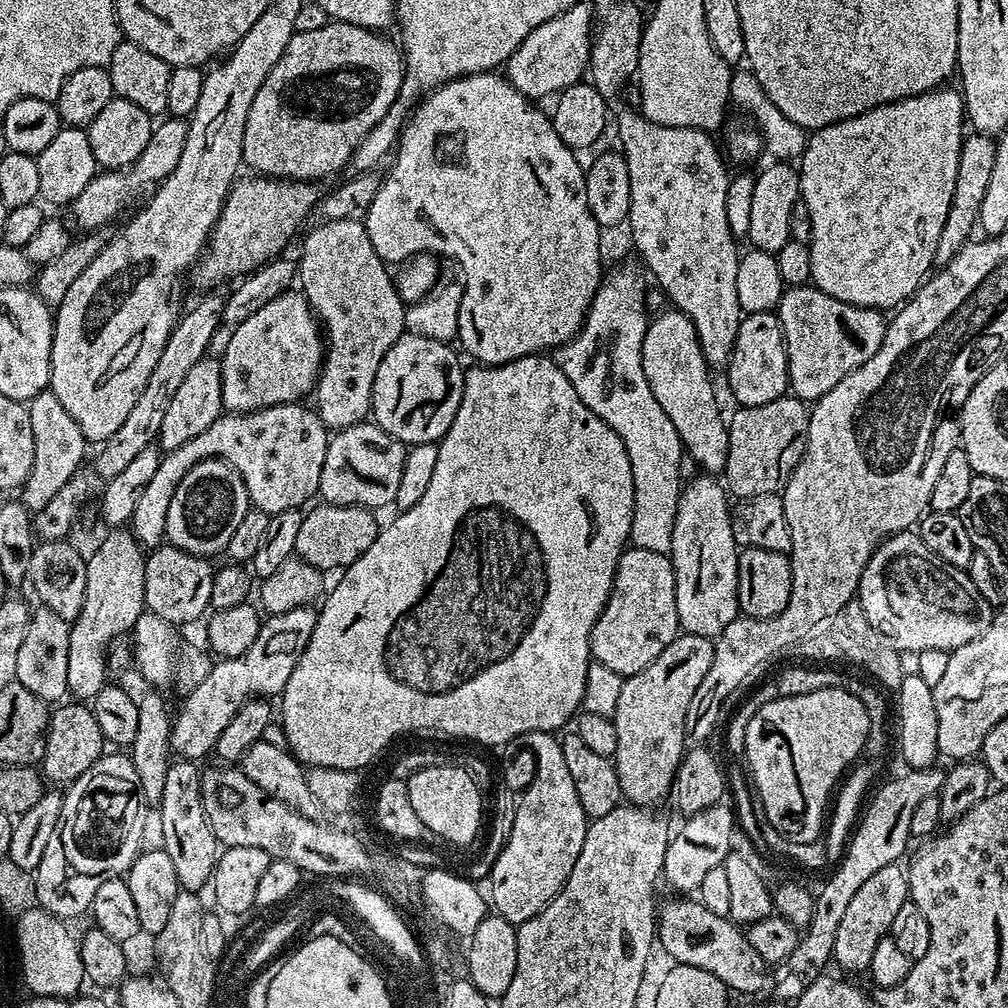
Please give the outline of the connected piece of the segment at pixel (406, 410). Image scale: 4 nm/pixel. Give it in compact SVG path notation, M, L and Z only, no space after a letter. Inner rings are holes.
M405 334L386 350L386 358L378 366L378 374L374 374L374 390L372 391L371 419L386 434L398 438L406 446L413 444L434 444L441 440L450 430L454 422L454 414L458 414L458 406L464 393L465 369L460 368L460 360L456 357L457 349L451 343L435 341Z

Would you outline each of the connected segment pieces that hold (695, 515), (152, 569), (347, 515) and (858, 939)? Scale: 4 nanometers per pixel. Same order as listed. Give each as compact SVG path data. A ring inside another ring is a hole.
M697 474L693 480L687 481L687 483L681 487L678 514L674 516L674 534L672 535L672 551L670 555L672 557L672 565L674 566L676 605L678 606L678 618L680 619L681 629L683 629L684 632L692 632L696 636L706 636L709 638L719 636L722 630L726 630L726 626L730 626L730 622L734 622L741 615L740 603L738 602L738 558L740 557L740 552L738 551L738 545L734 538L734 530L732 529L730 496L726 491L725 485L721 483L715 475Z
M157 546L151 549L144 561L145 609L175 626L192 624L200 615L203 617L210 608L210 586L214 575L208 564L204 558L190 559L181 548Z
M320 502L317 505L317 508L309 507L304 512L302 526L298 530L295 555L305 560L310 566L321 570L346 569L358 558L362 558L366 550L370 550L374 538L380 533L381 521L376 521L377 513L373 509L363 508L357 504Z
M899 863L887 864L878 870L878 874L859 888L858 894L850 902L850 907L838 922L838 934L834 938L832 954L835 963L840 963L848 972L867 973L870 958L878 947L878 942L892 931L892 923L898 915L898 909L910 899L908 895L908 874Z

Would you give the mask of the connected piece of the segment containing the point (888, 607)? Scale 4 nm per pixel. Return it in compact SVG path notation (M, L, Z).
M912 530L896 532L873 550L872 557L862 570L858 599L866 618L870 618L870 626L874 626L874 630L882 633L904 654L915 654L922 650L953 652L983 634L994 615L993 605L988 604L982 594L978 594L967 571L939 560L930 550L926 550L926 542L922 542L922 538Z

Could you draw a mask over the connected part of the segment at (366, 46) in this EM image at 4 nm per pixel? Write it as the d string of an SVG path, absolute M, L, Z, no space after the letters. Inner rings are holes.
M332 20L326 26L322 26L322 30L295 32L290 38L286 50L282 50L282 58L278 58L274 70L270 70L266 82L262 82L262 90L258 90L258 94L254 94L254 103L250 105L250 115L246 118L243 163L247 167L249 164L253 168L251 171L261 176L283 178L285 180L307 180L309 182L320 182L323 176L332 176L335 172L342 171L343 168L347 169L354 150L360 145L362 138L366 138L366 134L370 134L370 130L374 130L374 126L378 122L382 122L386 110L390 110L390 106L396 100L398 90L402 86L404 58L401 49L395 43L392 45L384 36L387 35L371 28L347 24L341 20Z

